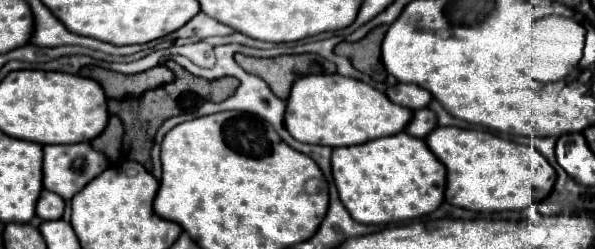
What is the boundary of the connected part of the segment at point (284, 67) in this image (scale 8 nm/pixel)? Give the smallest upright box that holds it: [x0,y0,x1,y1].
[235,54,333,100]

